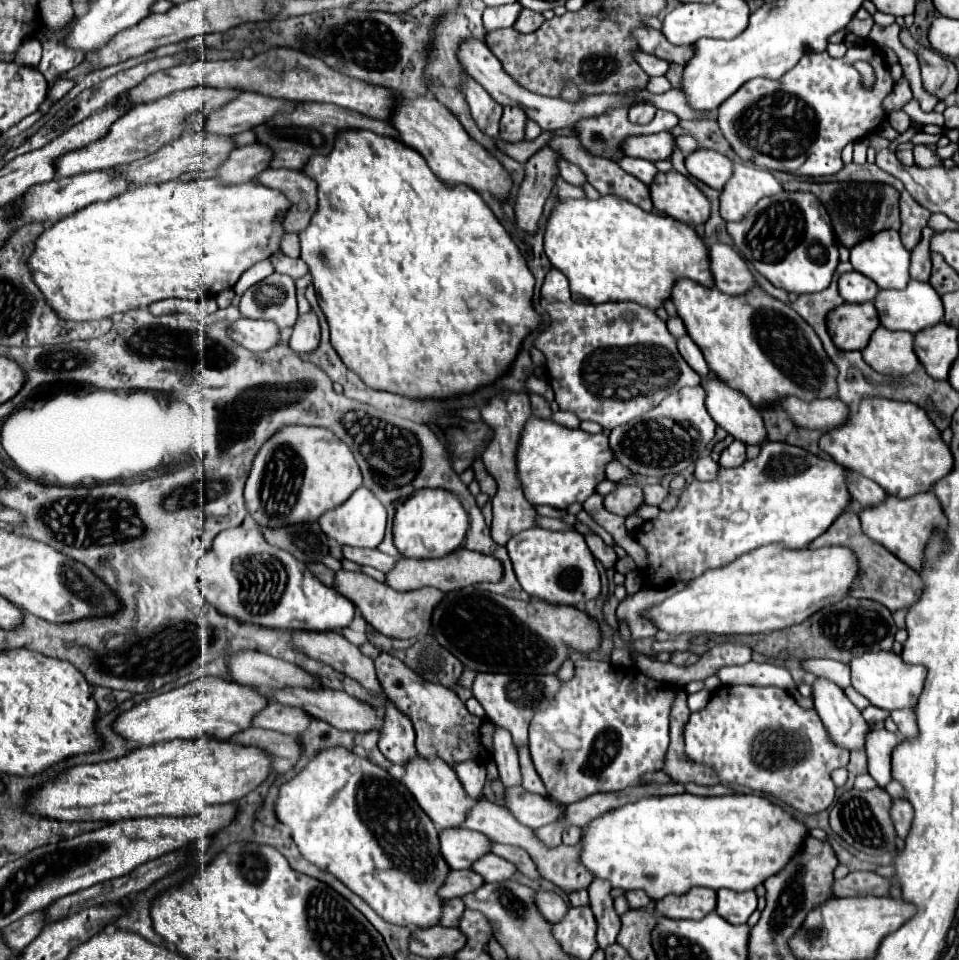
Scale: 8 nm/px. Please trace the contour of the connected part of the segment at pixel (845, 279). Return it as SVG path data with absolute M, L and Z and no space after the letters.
M851 271L839 277L839 293L847 303L867 303L875 301L879 287L869 277Z

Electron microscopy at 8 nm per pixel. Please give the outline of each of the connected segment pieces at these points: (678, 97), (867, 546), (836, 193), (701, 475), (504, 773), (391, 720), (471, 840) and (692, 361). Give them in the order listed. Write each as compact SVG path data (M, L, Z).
M669 89L667 93L661 93L661 95L653 95L649 91L643 91L643 93L637 93L637 97L633 99L639 101L641 97L649 97L649 101L653 101L657 105L657 109L663 109L663 111L671 111L675 113L679 119L699 119L699 117L711 117L711 113L693 113L693 109L689 109L689 105L685 105L685 95L679 91L679 89Z
M849 511L841 513L835 519L835 523L823 535L819 535L815 541L809 543L809 549L821 549L821 547L829 547L829 545L849 547L855 553L857 561L859 561L857 579L849 587L849 595L851 597L873 599L873 601L885 605L891 613L895 613L901 607L909 607L921 595L921 579L917 577L917 571L911 569L909 565L905 565L893 553L889 553L883 545L871 541L861 531L861 523L859 523L859 517L855 513L849 513Z
M789 181L783 185L787 191L809 191L821 199L825 205L837 241L851 249L857 243L869 239L871 235L885 229L899 229L899 193L895 187L887 183L805 183L805 181Z
M701 457L695 463L695 479L711 481L713 477L717 477L717 469L719 469L719 465L711 457Z
M497 725L493 731L493 759L499 767L499 779L503 785L521 785L519 759L513 739L507 729L501 729Z
M391 701L383 707L383 727L379 737L379 749L381 753L391 761L405 765L411 757L417 755L415 751L415 729L413 723L405 713L401 713Z
M451 827L439 831L441 855L451 869L471 867L475 859L489 853L489 839L465 827Z
M689 335L679 337L679 339L677 339L677 347L679 347L681 357L689 363L689 367L691 367L691 369L695 369L701 377L705 377L705 373L709 373L709 367L707 367L705 359L703 359L701 349L693 343L693 339L691 339Z

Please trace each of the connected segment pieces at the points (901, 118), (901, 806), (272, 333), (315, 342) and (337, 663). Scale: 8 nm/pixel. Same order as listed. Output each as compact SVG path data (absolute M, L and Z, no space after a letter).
M902 110L888 115L889 124L898 132L904 132L910 127L910 117Z
M893 799L893 805L891 805L891 821L893 821L893 827L895 827L895 831L897 831L897 835L901 839L907 837L911 819L913 819L913 807L905 799Z
M237 319L229 325L227 335L237 345L257 353L273 347L279 341L279 329L273 325L273 321L255 321L255 319Z
M315 313L299 315L297 323L293 325L293 335L289 339L289 347L299 355L311 353L319 347L319 323L317 323Z
M299 631L293 633L293 645L295 649L309 653L309 657L317 657L331 665L333 669L341 671L347 677L353 677L363 689L369 691L369 695L379 695L381 683L375 675L373 659L365 657L355 645L345 641L343 635L329 631L329 633L307 633Z

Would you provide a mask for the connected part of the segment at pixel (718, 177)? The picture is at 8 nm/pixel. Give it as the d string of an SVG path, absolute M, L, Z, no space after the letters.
M697 149L685 159L687 171L713 189L723 189L733 175L733 161L711 149Z

